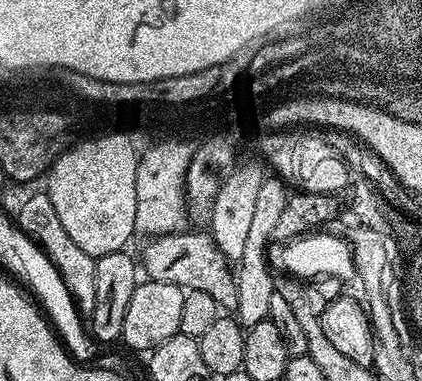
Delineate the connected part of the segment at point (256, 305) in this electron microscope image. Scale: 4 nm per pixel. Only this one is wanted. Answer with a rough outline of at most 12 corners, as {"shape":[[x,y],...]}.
{"shape":[[263,180],[236,265],[243,328],[269,318],[276,279],[267,250],[288,198]]}

